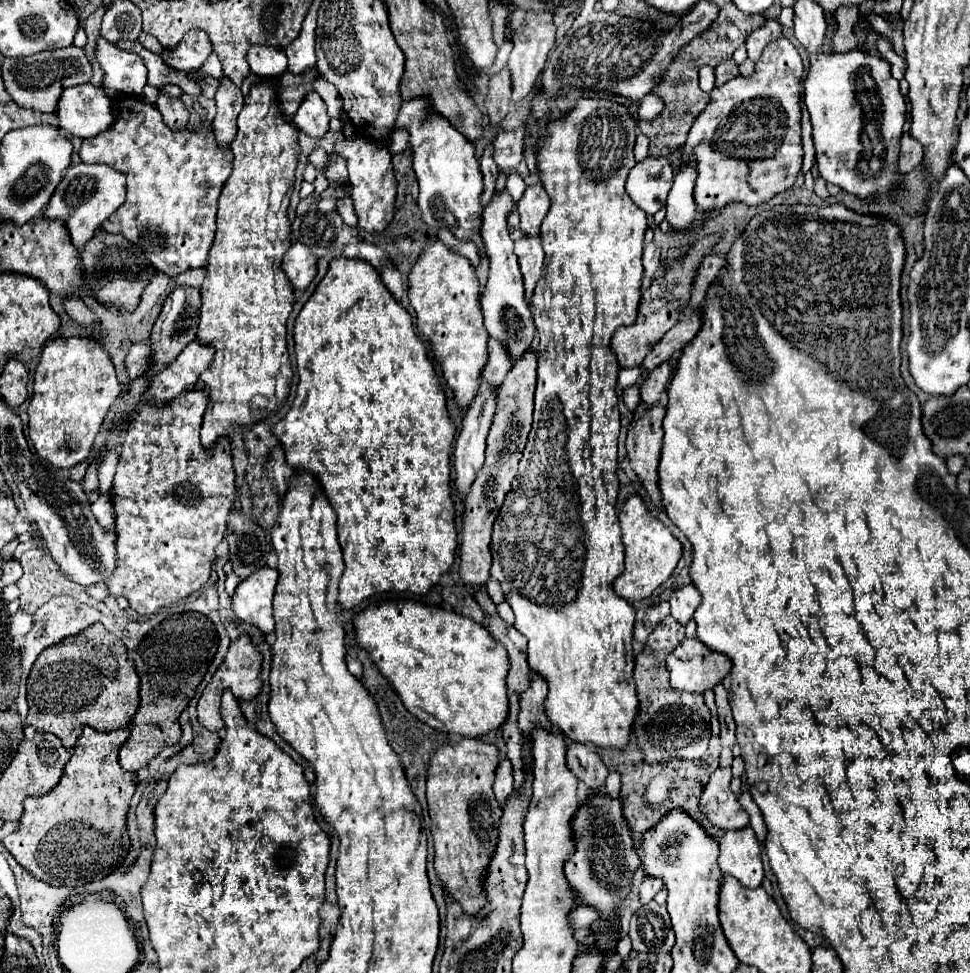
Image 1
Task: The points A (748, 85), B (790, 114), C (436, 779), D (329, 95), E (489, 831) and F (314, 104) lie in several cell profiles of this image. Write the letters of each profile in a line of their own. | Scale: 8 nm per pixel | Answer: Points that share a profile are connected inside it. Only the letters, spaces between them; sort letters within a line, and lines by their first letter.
A B
C E
D
F

